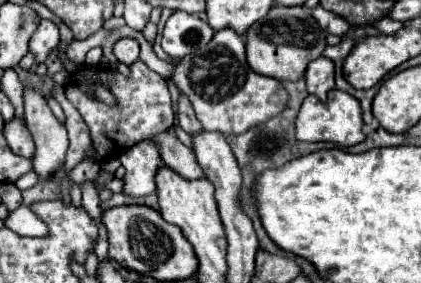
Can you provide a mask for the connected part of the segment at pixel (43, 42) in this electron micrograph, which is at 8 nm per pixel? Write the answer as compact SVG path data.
M42 19L38 31L30 39L30 53L34 55L34 61L44 63L48 59L48 55L58 47L58 43L60 43L58 25Z

